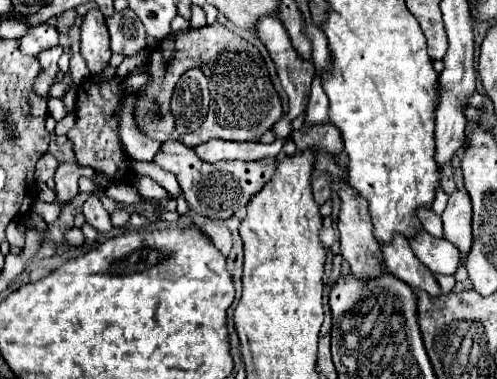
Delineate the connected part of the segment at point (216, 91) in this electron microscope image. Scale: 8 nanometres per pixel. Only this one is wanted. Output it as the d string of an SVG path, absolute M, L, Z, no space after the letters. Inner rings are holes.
M220 22L202 26L202 28L188 28L182 32L172 32L170 36L160 40L158 48L152 50L150 62L146 64L146 68L148 68L146 72L150 80L148 84L144 84L144 88L140 88L142 94L138 94L140 100L136 100L132 114L134 114L134 122L138 130L150 138L178 140L186 146L198 146L210 138L222 138L222 140L234 140L234 142L248 142L248 140L256 142L266 130L270 130L282 118L280 96L270 82L268 68L258 48L246 42L244 38L240 38L238 34L230 32ZM190 68L200 68L204 76L208 78L210 110L200 130L178 138L174 114L170 112L170 98L172 98L172 92L174 92L174 86L180 74L184 74L184 70L190 70ZM152 96L156 96L156 100L160 100L162 104L160 122L144 120L144 112L148 112Z

